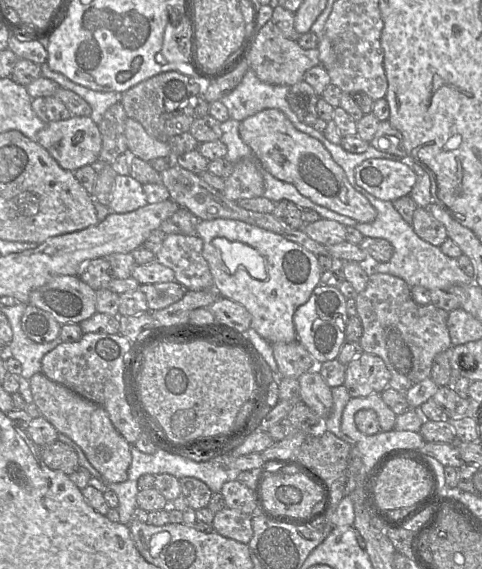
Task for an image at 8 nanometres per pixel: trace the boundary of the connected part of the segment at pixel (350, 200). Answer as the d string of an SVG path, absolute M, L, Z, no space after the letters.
M264 109L247 117L240 122L239 135L269 173L293 184L314 203L361 223L375 220L376 209L352 187L345 171L334 161L330 152L318 139L298 130L281 110Z

